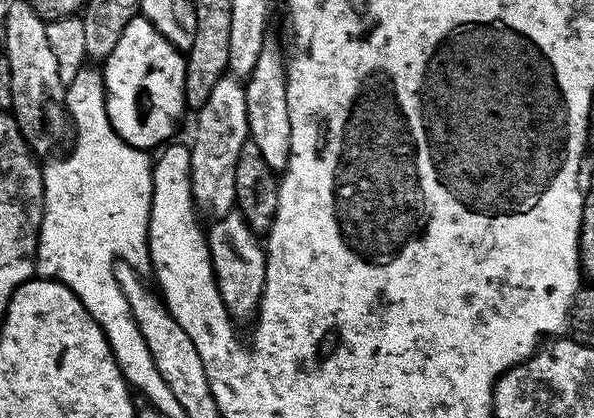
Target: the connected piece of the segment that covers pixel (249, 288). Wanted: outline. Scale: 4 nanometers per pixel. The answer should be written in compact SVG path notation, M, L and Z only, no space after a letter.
M238 211L226 213L210 222L205 236L211 252L211 266L215 272L215 282L227 313L232 321L256 320L259 311L259 300L263 298L263 288L267 286L267 254L262 240L245 223Z

